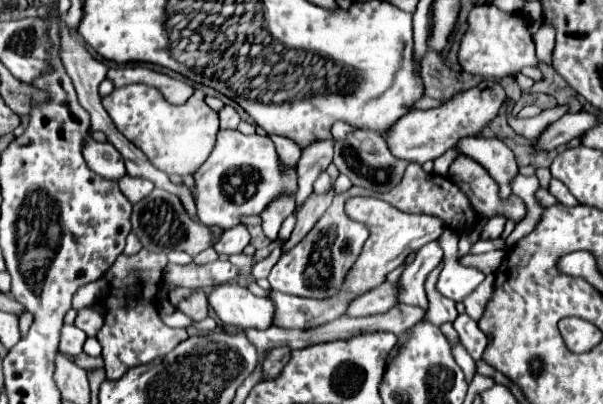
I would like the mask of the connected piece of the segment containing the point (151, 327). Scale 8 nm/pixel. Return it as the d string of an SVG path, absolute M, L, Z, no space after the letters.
M142 249L134 257L120 255L118 261L110 267L110 273L106 273L106 279L110 281L110 293L102 303L104 327L98 331L98 341L102 345L102 359L108 379L118 379L130 367L170 353L170 349L188 337L186 329L166 327L154 307L154 293L162 283L162 269L166 263L166 255L146 253L146 249Z

